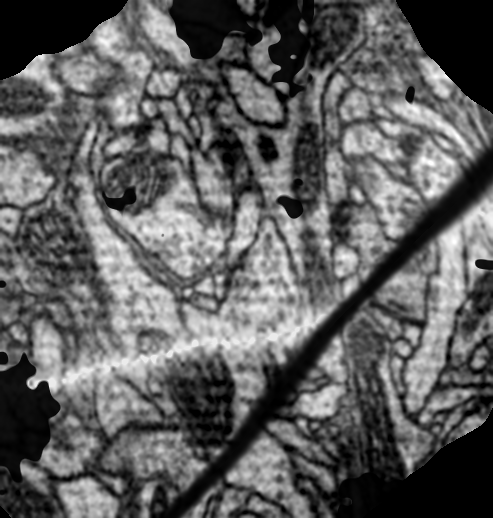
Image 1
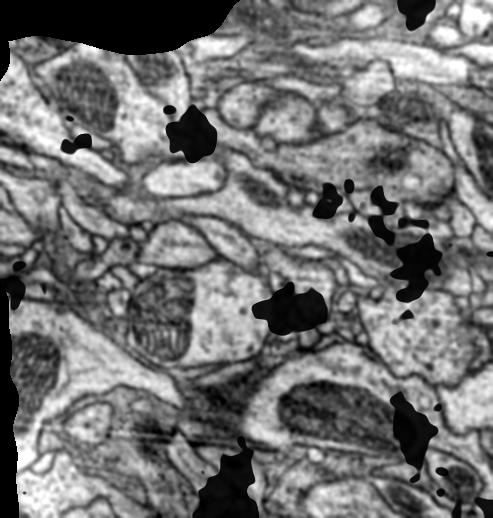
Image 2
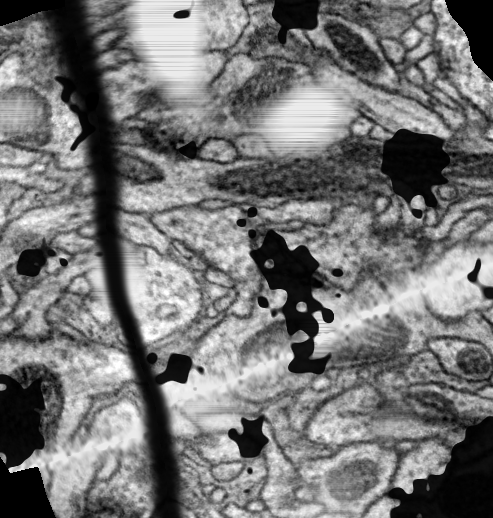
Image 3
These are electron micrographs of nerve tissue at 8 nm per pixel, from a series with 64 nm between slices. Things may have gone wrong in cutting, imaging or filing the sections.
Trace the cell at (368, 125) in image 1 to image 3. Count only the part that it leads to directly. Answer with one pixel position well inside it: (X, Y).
(123, 87)

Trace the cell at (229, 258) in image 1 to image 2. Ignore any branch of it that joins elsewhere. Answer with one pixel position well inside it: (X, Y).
(231, 244)

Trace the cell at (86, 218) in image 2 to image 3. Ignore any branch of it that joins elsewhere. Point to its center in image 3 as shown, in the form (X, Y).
(70, 241)

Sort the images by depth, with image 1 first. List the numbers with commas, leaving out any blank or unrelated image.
1, 3, 2

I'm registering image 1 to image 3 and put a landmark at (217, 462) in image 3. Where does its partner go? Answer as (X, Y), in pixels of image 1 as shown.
(27, 325)

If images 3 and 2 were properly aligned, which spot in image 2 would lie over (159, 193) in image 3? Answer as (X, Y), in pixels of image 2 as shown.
(277, 223)

